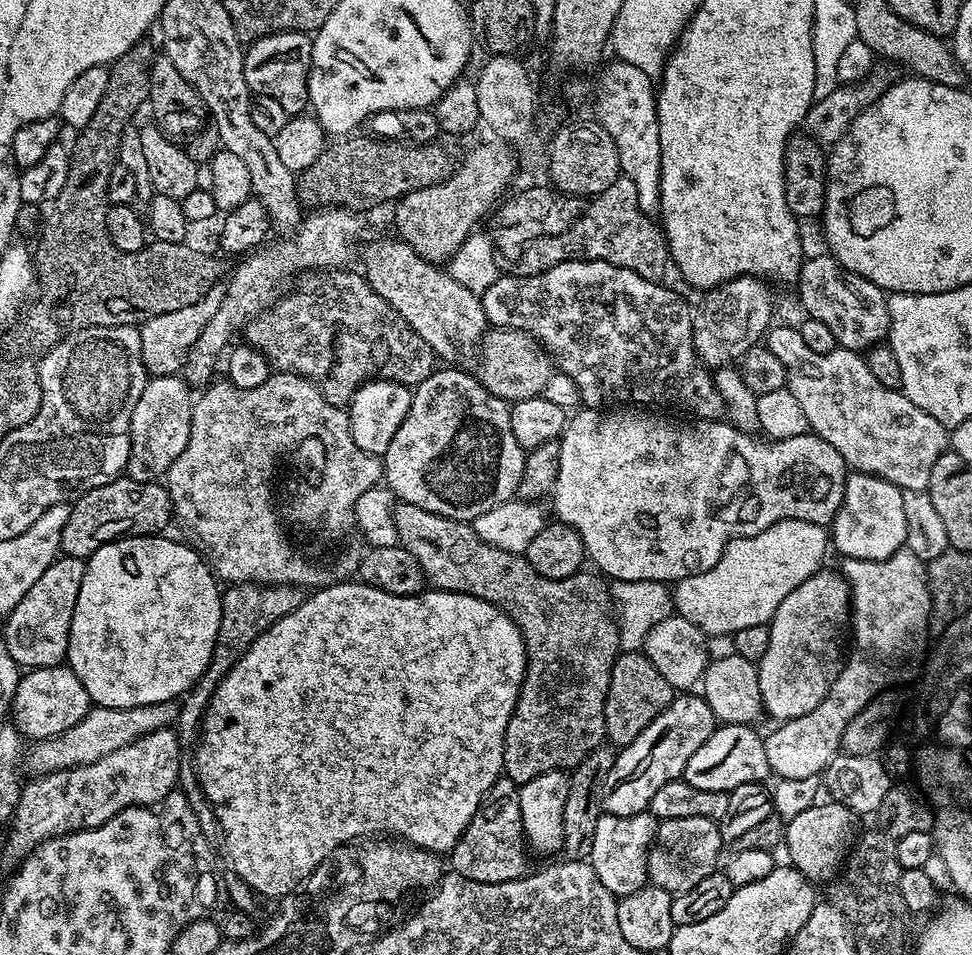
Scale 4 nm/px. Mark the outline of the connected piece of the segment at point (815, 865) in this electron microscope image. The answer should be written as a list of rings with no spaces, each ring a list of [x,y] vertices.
[[[826,800],[824,804],[815,802],[808,809],[792,816],[785,825],[784,837],[789,863],[814,884],[828,879],[831,881],[855,839],[858,820],[857,813],[833,800]]]

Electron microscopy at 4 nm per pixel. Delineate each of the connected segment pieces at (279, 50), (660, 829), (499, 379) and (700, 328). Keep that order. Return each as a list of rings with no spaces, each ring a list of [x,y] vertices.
[[[275,32],[251,41],[244,48],[244,77],[249,93],[274,98],[288,117],[301,115],[309,107],[308,71],[312,65],[312,36],[306,32]]]
[[[670,818],[656,826],[656,837],[648,848],[648,878],[670,893],[685,892],[698,886],[706,874],[717,871],[721,863],[719,823],[710,818]]]
[[[489,327],[478,345],[474,375],[486,390],[490,390],[490,394],[503,400],[511,402],[541,395],[553,371],[554,361],[549,349],[522,330]]]
[[[735,276],[701,295],[704,297],[691,309],[692,345],[701,365],[712,370],[725,367],[765,339],[773,320],[772,292],[764,284],[759,276]]]

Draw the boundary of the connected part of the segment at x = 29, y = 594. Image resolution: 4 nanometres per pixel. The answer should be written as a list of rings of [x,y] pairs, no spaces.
[[[61,555],[30,590],[26,590],[26,598],[14,606],[14,610],[3,621],[2,639],[6,642],[6,650],[10,650],[10,658],[20,665],[21,669],[55,668],[65,663],[68,654],[68,635],[70,622],[74,618],[74,606],[78,602],[78,590],[82,590],[85,561],[78,556]]]

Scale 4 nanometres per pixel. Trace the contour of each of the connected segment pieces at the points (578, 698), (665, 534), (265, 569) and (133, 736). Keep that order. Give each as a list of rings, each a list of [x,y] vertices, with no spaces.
[[[402,502],[393,507],[391,513],[400,547],[410,550],[410,554],[418,558],[424,579],[433,589],[461,592],[490,602],[505,612],[524,636],[528,664],[524,668],[524,681],[520,684],[520,697],[516,699],[506,726],[503,775],[519,786],[530,782],[530,778],[538,778],[538,774],[575,768],[590,750],[606,740],[603,706],[610,686],[612,661],[621,651],[620,635],[610,607],[609,585],[604,585],[605,581],[599,575],[591,576],[588,570],[575,572],[565,580],[542,578],[522,554],[482,542],[474,534],[471,523],[439,516],[430,510],[422,510],[422,506]]]
[[[584,406],[575,413],[577,416],[573,420],[571,417],[565,423],[564,431],[558,440],[560,445],[558,478],[550,493],[552,508],[556,511],[555,519],[561,524],[568,524],[574,530],[578,530],[578,534],[584,543],[587,559],[591,563],[593,560],[601,568],[599,571],[605,577],[612,576],[613,581],[658,580],[675,582],[712,568],[714,562],[718,562],[724,546],[738,536],[758,534],[784,519],[801,519],[802,522],[828,526],[831,525],[832,519],[836,517],[836,512],[839,510],[840,502],[844,497],[844,486],[848,481],[850,469],[845,464],[842,454],[838,454],[838,450],[834,450],[834,446],[830,446],[830,442],[826,442],[821,436],[805,434],[756,440],[760,438],[757,438],[753,433],[738,430],[730,422],[725,422],[723,419],[659,420],[652,413],[655,411],[641,410],[636,406],[620,406],[615,410],[617,412],[608,412],[612,410]]]
[[[273,371],[266,378],[266,382],[262,382],[262,386],[249,388],[239,388],[227,382],[216,383],[209,383],[205,387],[209,388],[201,396],[195,397],[192,404],[189,441],[166,473],[166,487],[168,497],[172,499],[175,519],[177,521],[180,519],[196,535],[195,543],[202,549],[213,573],[228,584],[297,584],[299,588],[305,590],[319,590],[328,587],[329,584],[338,584],[355,577],[360,567],[362,548],[354,531],[352,508],[358,502],[358,498],[366,494],[366,490],[381,483],[382,464],[377,457],[362,450],[362,446],[354,442],[350,434],[347,411],[343,407],[326,402],[326,398],[322,398],[314,384],[305,376],[293,372]]]
[[[171,700],[137,708],[89,707],[88,713],[84,715],[82,722],[78,722],[78,726],[70,726],[70,730],[66,730],[61,736],[53,736],[51,740],[33,743],[26,752],[26,765],[28,764],[32,774],[43,774],[82,764],[93,764],[98,762],[98,758],[112,754],[114,750],[137,740],[140,736],[150,734],[154,730],[172,728],[177,711],[177,705]]]

